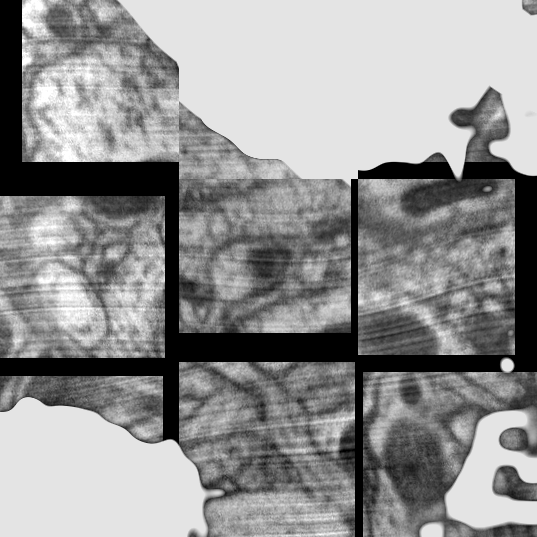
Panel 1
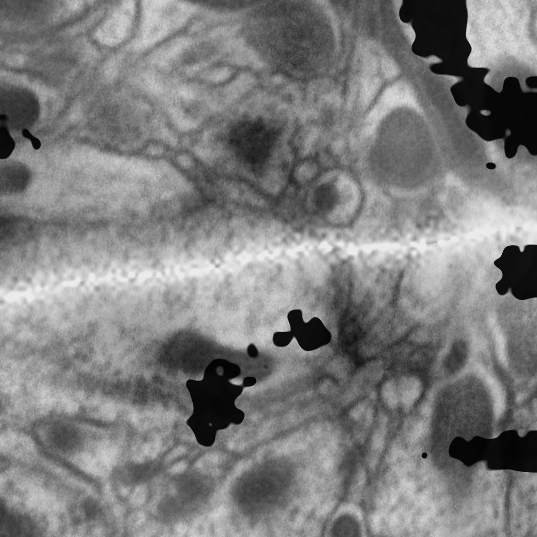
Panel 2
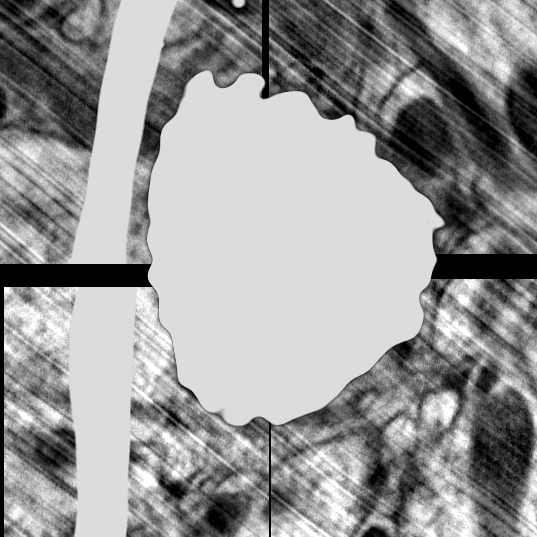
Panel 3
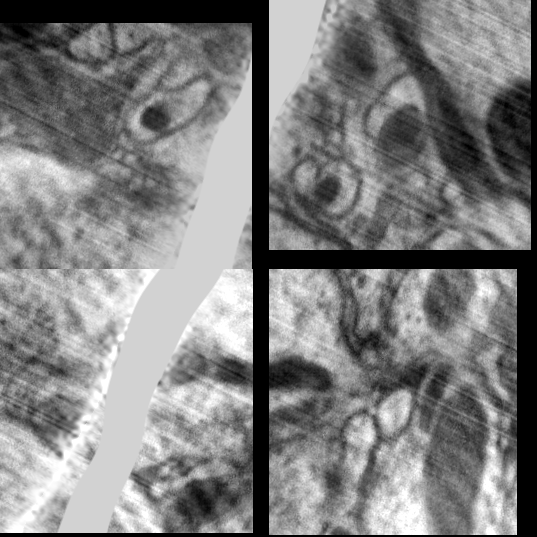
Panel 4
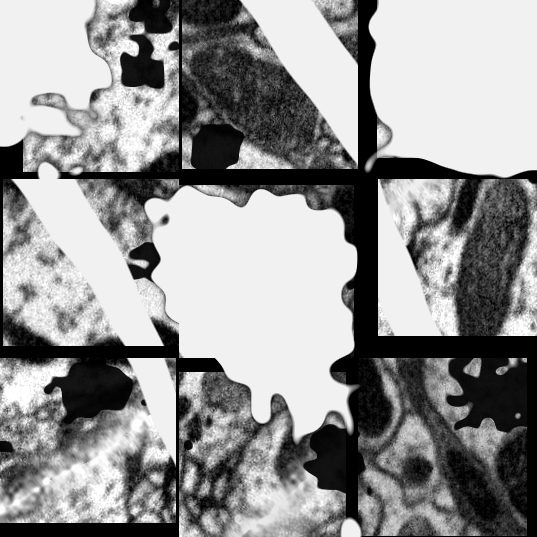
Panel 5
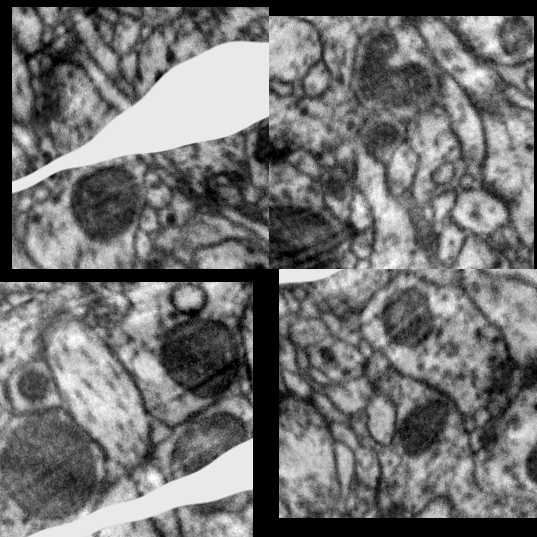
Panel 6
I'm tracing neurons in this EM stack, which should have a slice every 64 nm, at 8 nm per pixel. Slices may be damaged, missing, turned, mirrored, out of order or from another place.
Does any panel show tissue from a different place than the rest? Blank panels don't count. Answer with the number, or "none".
6

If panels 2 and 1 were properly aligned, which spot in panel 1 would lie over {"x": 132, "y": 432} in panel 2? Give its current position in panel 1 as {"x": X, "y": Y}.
{"x": 197, "y": 247}

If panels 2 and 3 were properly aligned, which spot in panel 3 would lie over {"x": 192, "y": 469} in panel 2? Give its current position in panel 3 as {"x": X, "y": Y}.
{"x": 220, "y": 489}

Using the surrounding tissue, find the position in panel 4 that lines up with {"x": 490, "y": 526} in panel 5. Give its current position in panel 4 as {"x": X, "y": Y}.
{"x": 470, "y": 184}

